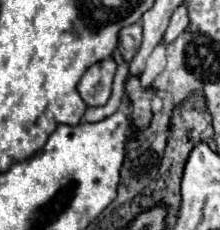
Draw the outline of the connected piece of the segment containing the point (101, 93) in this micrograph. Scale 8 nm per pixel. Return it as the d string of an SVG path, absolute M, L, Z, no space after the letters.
M106 58L102 62L92 64L78 84L78 92L86 106L102 106L110 98L112 78L116 72L116 62Z

